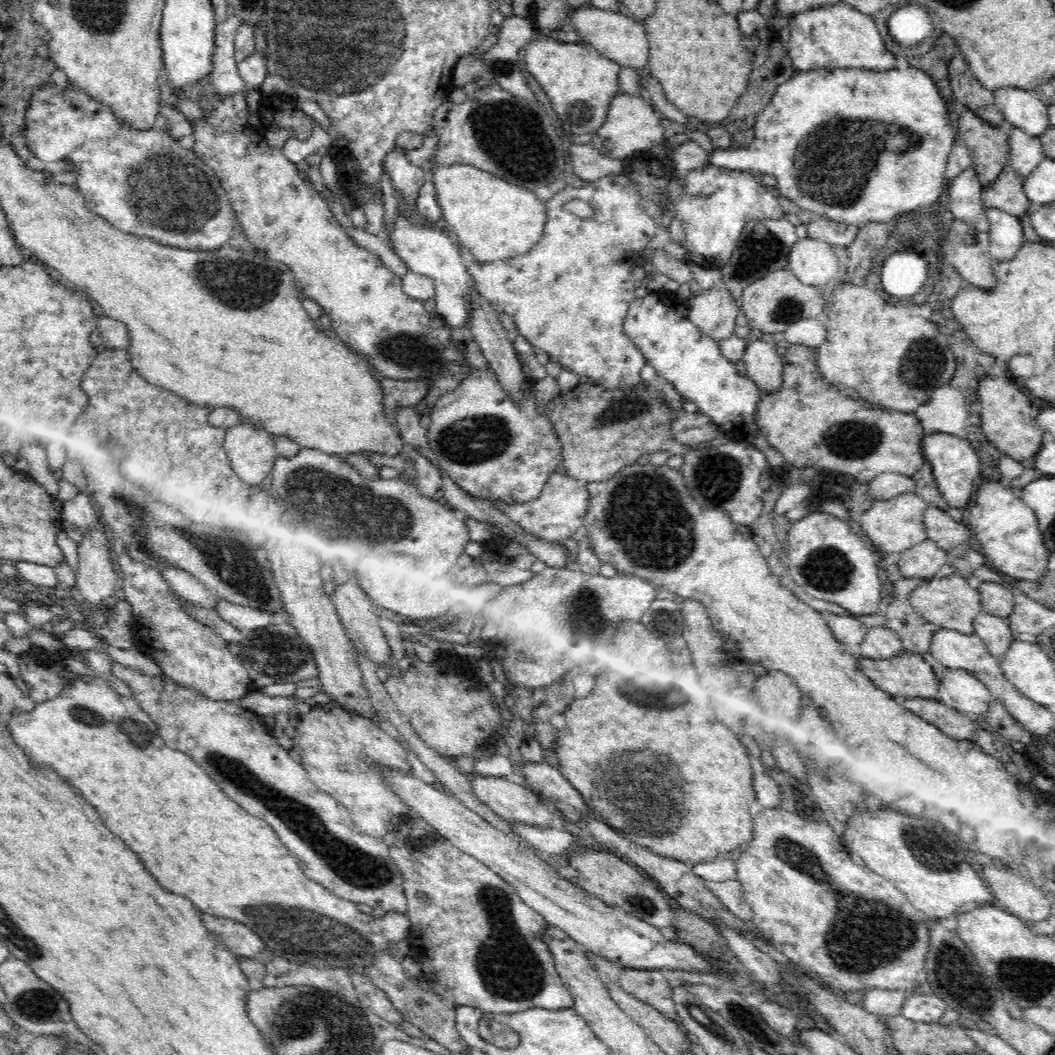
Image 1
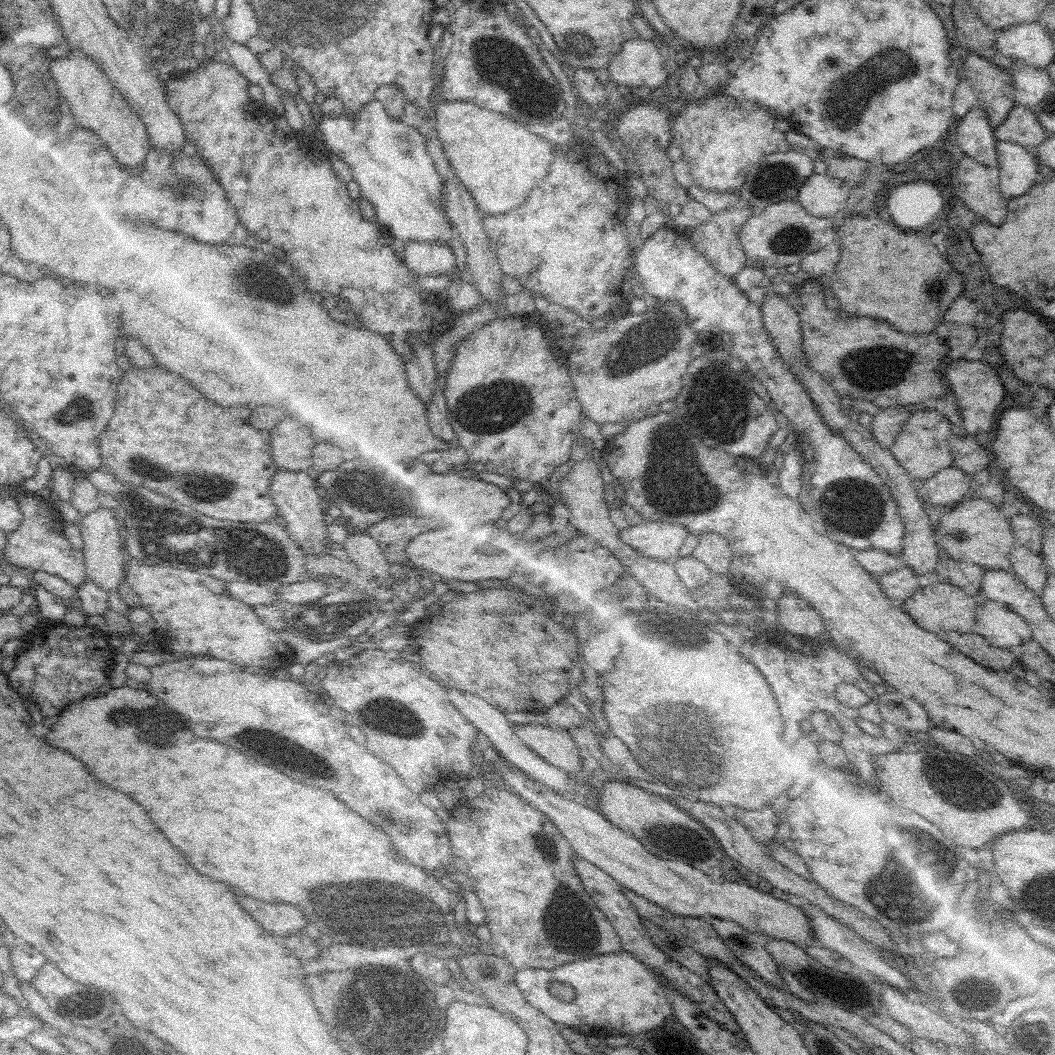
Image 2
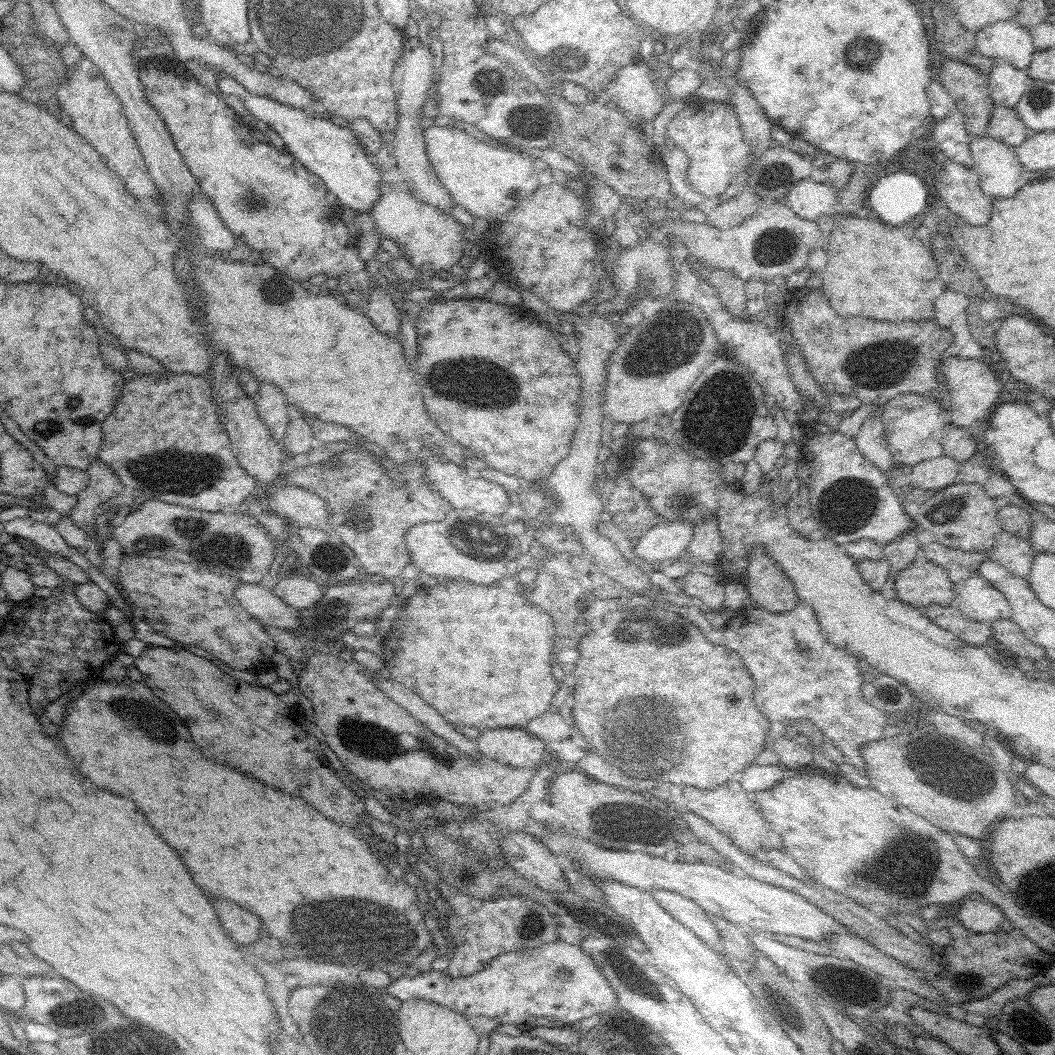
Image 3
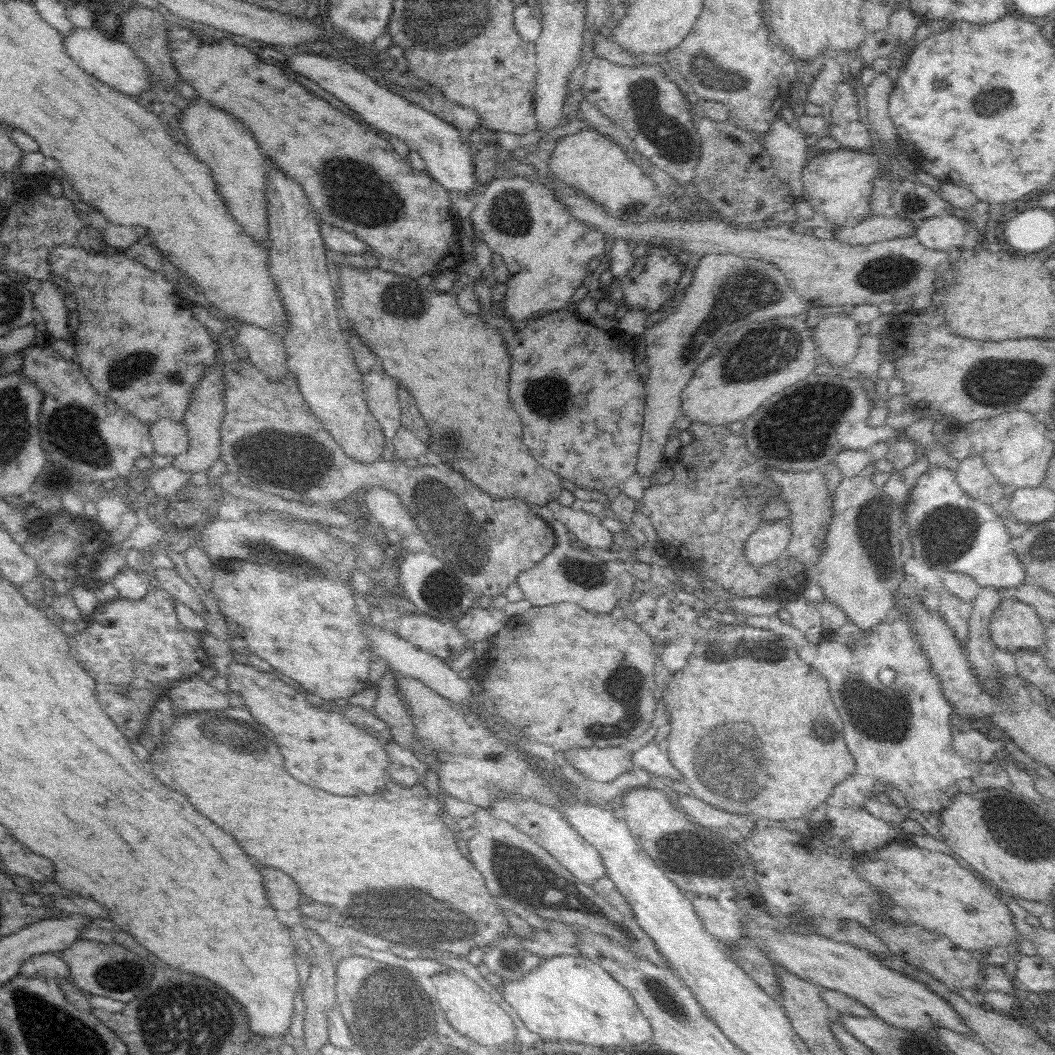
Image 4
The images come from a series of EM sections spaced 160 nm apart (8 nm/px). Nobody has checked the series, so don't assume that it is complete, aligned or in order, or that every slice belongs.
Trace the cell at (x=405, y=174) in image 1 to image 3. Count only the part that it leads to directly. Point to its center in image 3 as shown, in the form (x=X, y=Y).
(x=335, y=155)

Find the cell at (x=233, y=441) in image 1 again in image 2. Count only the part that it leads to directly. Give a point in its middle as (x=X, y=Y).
(x=293, y=446)

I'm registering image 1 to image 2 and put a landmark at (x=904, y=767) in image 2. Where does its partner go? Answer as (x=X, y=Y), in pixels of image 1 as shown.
(x=876, y=828)

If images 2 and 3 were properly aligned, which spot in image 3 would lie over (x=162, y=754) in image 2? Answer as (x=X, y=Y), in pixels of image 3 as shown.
(x=151, y=751)

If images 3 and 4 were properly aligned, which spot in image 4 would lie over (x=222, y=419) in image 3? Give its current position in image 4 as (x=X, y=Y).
(x=328, y=413)

